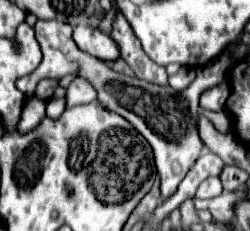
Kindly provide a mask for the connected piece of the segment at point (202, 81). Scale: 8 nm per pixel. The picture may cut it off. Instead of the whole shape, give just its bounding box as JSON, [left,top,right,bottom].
[16,20,234,198]

